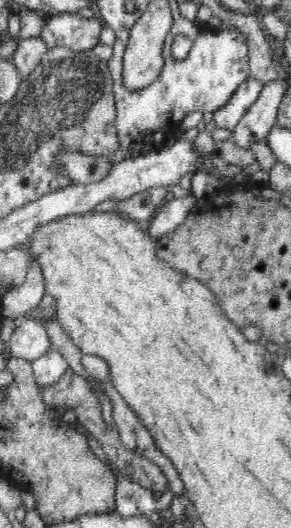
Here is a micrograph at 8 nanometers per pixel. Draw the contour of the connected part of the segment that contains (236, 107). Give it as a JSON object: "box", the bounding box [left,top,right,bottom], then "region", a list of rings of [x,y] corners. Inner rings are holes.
{"box":[212,76,262,130],"region":[[[248,76],[246,81],[243,81],[232,93],[228,101],[213,113],[212,127],[232,130],[248,108],[258,99],[262,88],[261,81]]]}

